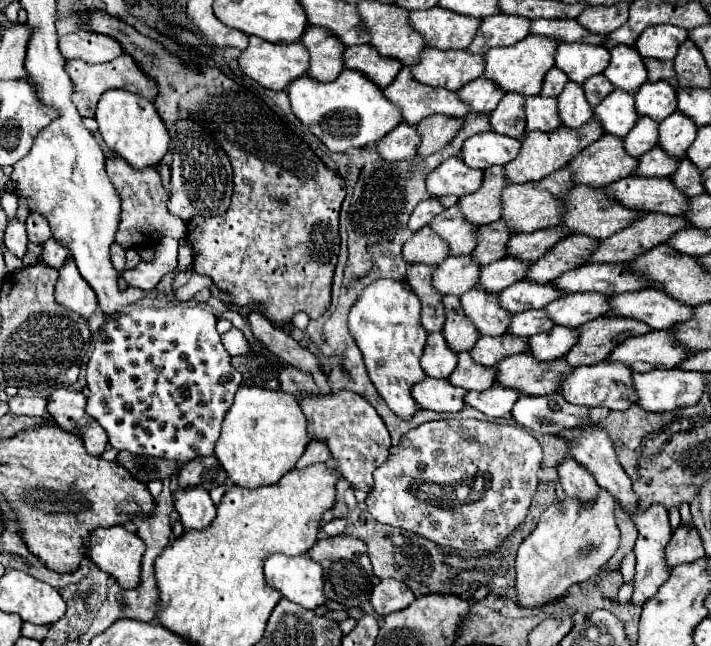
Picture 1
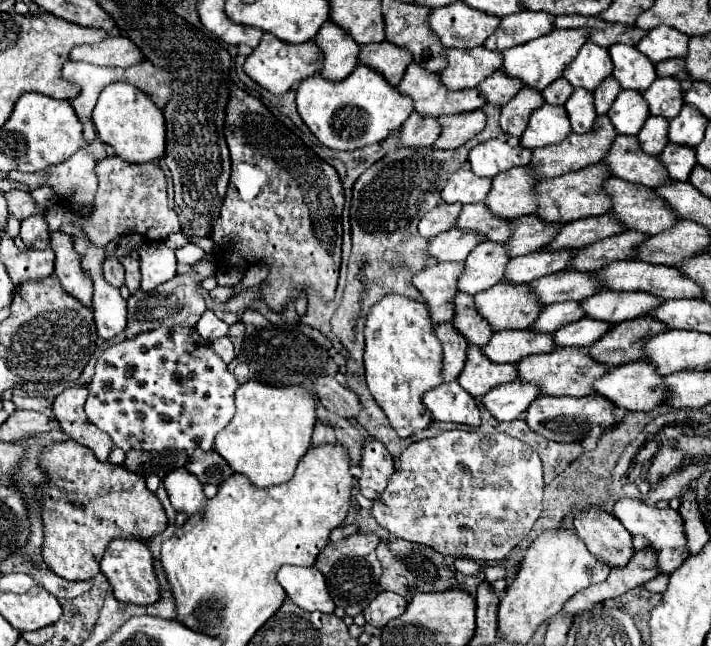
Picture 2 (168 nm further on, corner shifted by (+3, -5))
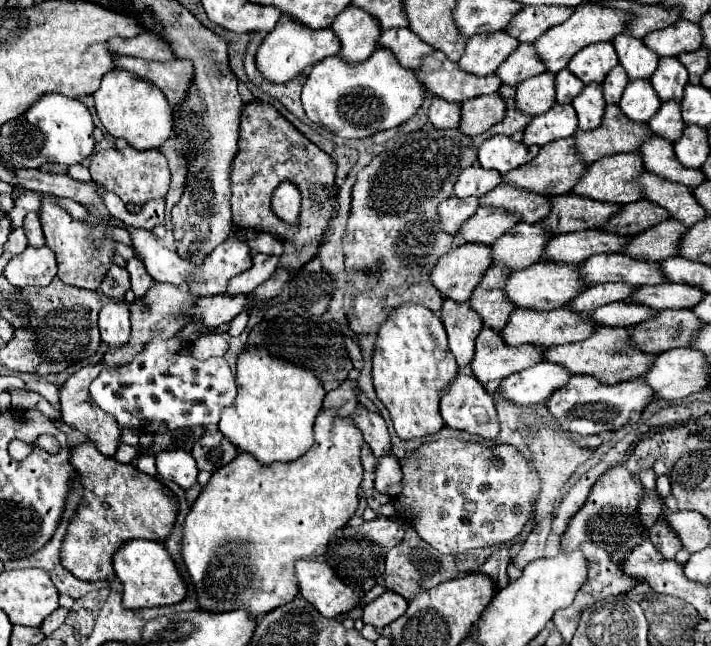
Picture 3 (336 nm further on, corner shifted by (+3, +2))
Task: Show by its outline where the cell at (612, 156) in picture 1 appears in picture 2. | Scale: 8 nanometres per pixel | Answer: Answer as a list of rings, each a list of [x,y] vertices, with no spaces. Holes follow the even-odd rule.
[[[619,135],[607,153],[605,163],[615,177],[631,183],[641,183],[651,189],[655,189],[655,185],[671,183],[671,177],[667,177],[667,169],[663,169],[659,157],[647,155],[635,135]]]

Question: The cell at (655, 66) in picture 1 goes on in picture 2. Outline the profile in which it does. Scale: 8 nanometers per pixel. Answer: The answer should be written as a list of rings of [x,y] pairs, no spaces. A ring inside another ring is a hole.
[[[667,59],[655,65],[657,77],[677,77],[681,83],[685,83],[685,91],[691,87],[691,77],[685,71],[685,59]]]

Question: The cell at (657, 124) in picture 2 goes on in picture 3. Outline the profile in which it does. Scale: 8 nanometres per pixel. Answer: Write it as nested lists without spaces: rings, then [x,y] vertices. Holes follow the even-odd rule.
[[[663,102],[661,108],[655,112],[655,116],[647,122],[651,132],[659,138],[667,138],[669,142],[675,142],[679,134],[683,132],[683,118],[679,114],[677,102]]]

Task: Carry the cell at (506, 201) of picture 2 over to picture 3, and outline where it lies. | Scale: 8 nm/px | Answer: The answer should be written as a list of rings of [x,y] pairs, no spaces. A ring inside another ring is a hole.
[[[563,138],[551,144],[545,144],[531,162],[503,174],[501,178],[503,178],[503,184],[511,184],[519,190],[535,192],[541,196],[563,196],[571,192],[571,186],[577,182],[579,174],[583,174],[583,170],[581,170],[581,160],[573,150],[573,138]]]

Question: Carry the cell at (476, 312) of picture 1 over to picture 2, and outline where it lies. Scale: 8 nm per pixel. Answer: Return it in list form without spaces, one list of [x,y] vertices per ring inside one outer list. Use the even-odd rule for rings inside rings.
[[[507,281],[477,293],[475,303],[493,331],[529,329],[531,321],[539,317],[539,309],[543,309],[543,305],[527,293],[527,285],[507,285]]]

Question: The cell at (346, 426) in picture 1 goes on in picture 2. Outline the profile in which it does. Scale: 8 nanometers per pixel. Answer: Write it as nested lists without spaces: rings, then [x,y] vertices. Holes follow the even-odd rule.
[[[371,439],[363,447],[363,473],[359,477],[359,491],[367,499],[377,499],[379,493],[387,487],[387,481],[393,473],[393,457],[385,445],[377,439]]]

